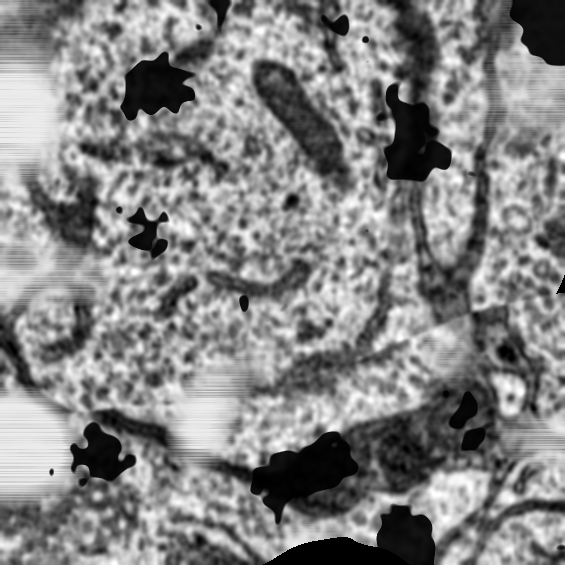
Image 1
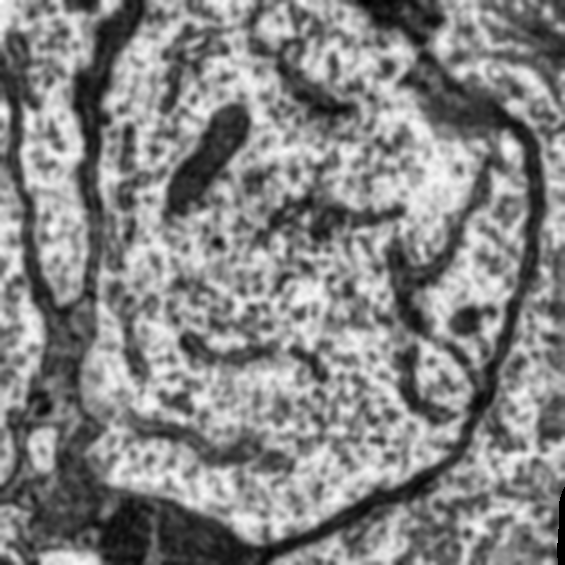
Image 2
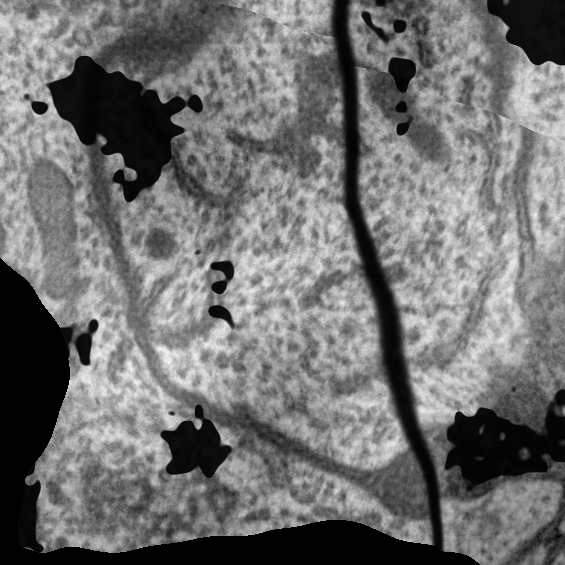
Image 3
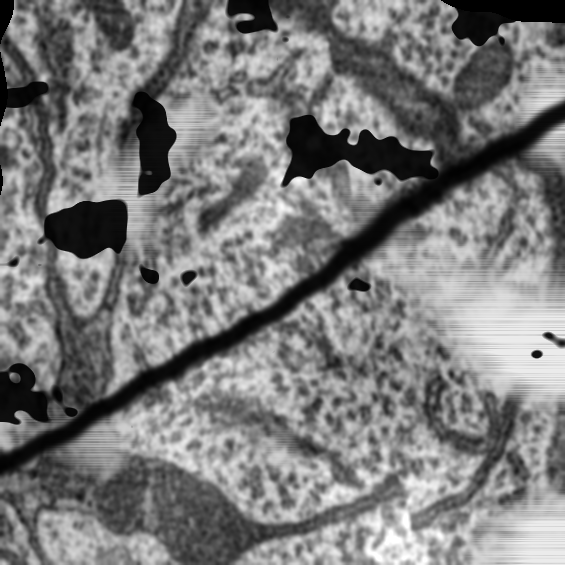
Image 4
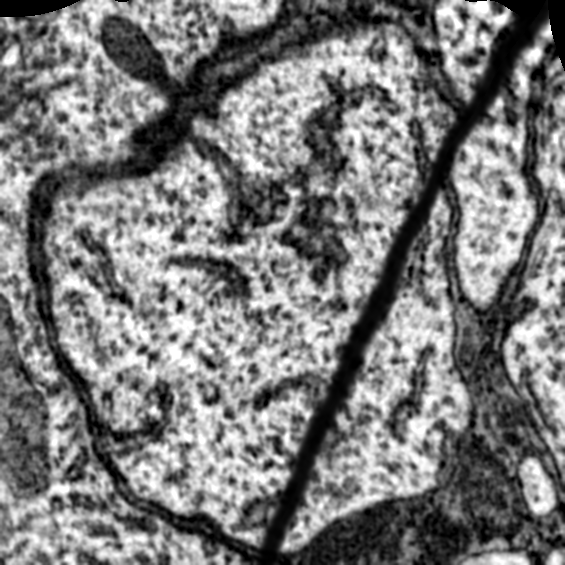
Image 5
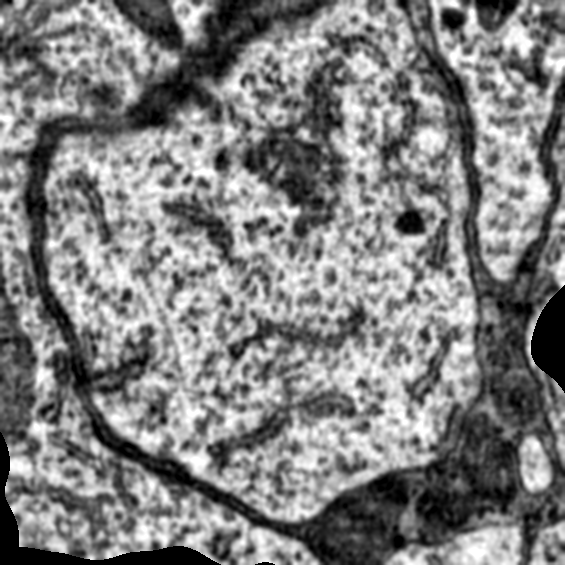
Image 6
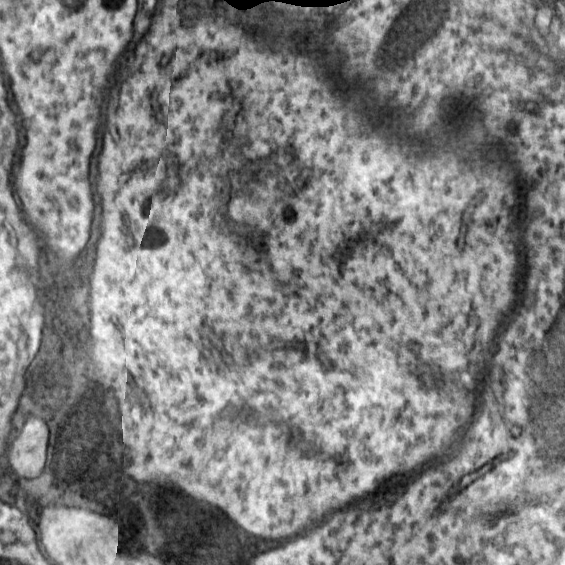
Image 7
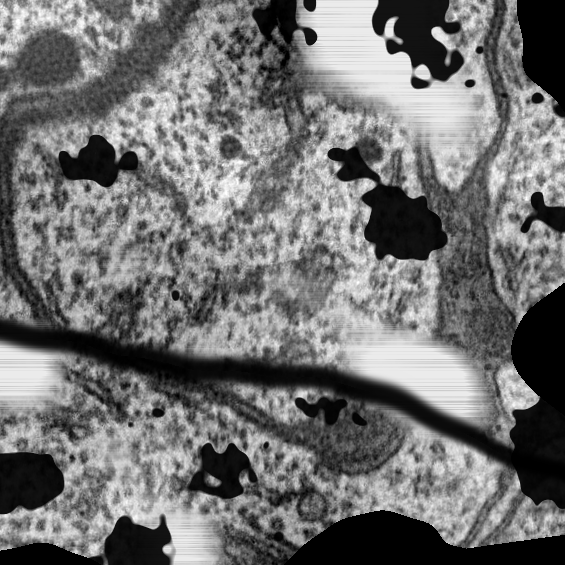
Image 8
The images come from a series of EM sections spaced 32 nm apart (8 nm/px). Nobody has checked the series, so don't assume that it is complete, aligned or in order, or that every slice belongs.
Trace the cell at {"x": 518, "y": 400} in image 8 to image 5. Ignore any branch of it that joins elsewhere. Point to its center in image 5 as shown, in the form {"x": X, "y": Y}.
{"x": 540, "y": 493}

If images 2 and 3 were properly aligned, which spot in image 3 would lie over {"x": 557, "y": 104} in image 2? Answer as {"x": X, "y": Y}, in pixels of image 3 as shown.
{"x": 63, "y": 30}

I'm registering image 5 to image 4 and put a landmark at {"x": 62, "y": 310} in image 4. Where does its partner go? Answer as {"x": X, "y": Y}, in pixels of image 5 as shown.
{"x": 505, "y": 309}

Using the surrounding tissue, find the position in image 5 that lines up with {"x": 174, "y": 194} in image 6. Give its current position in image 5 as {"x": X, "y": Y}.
{"x": 187, "y": 248}

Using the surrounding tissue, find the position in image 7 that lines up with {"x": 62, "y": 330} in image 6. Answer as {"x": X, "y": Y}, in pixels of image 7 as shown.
{"x": 501, "y": 346}

